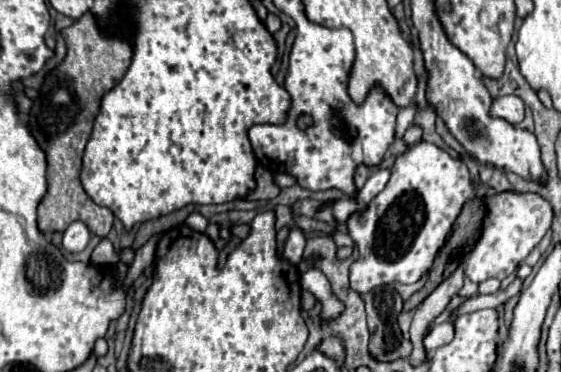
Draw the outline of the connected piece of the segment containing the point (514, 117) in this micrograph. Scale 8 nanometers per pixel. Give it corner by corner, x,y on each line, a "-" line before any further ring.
516,95
498,97
490,107
490,117
500,117
512,125
518,125
524,119
524,101

